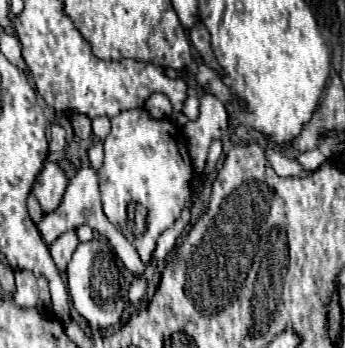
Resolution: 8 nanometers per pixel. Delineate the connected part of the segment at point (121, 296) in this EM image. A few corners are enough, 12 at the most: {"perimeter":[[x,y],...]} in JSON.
{"perimeter":[[108,241],[78,243],[66,273],[90,327],[120,323],[126,281]]}

